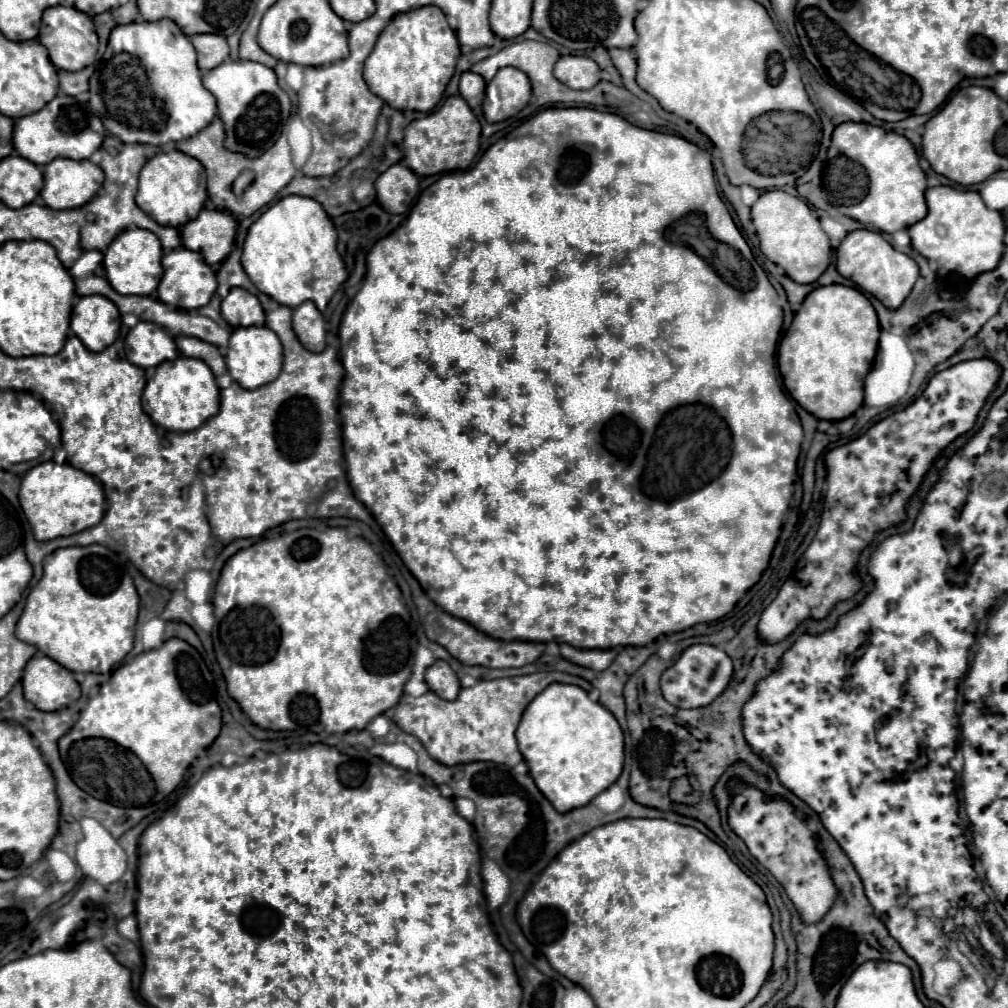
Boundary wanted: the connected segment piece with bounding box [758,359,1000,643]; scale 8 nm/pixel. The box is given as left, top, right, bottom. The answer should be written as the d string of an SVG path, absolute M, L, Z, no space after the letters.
M988 359L962 361L944 369L932 377L932 383L928 381L924 393L906 409L878 421L862 437L828 453L828 493L822 521L812 545L804 553L804 569L796 575L796 581L786 581L782 585L778 597L760 617L758 633L766 643L784 639L806 617L824 619L834 603L850 599L860 589L862 583L852 571L858 561L858 553L872 541L878 529L904 521L904 505L912 497L914 489L918 489L918 483L930 463L958 435L972 429L976 415L998 377L1000 367Z

